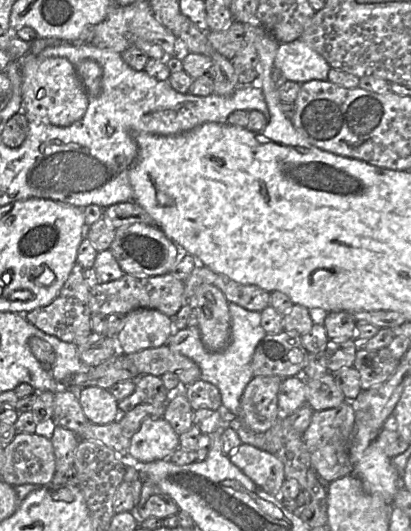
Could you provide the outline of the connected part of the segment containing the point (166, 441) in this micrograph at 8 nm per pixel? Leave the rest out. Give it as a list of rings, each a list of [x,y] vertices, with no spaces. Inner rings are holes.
[[[163,417],[147,419],[131,437],[127,459],[132,463],[169,459],[178,447],[179,435]]]

